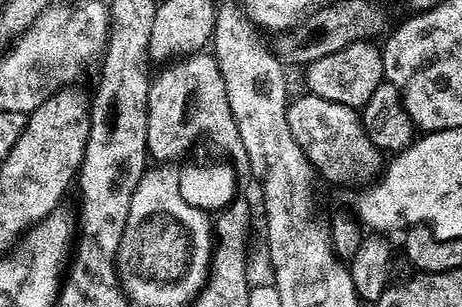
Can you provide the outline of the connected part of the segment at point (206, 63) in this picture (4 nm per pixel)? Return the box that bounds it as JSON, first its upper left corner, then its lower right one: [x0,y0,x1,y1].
[146,52,251,172]

